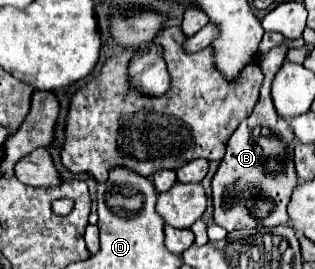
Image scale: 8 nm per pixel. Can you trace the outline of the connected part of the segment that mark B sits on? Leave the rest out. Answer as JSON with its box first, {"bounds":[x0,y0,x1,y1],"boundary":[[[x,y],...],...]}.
{"bounds":[212,47,298,231],"boundary":[[[274,47],[266,55],[260,57],[260,67],[264,71],[264,83],[260,87],[260,99],[258,99],[252,115],[248,115],[248,119],[244,119],[244,123],[240,123],[236,127],[236,131],[232,133],[232,137],[228,139],[226,155],[224,155],[216,175],[212,179],[214,223],[224,227],[226,231],[234,231],[234,229],[242,229],[242,227],[250,227],[250,229],[276,227],[276,225],[288,223],[286,207],[290,203],[290,195],[292,195],[294,187],[298,185],[296,169],[294,169],[294,163],[292,163],[294,133],[292,133],[292,127],[276,113],[272,97],[270,97],[270,83],[272,83],[276,71],[282,67],[284,59],[286,59],[286,47]]]}

